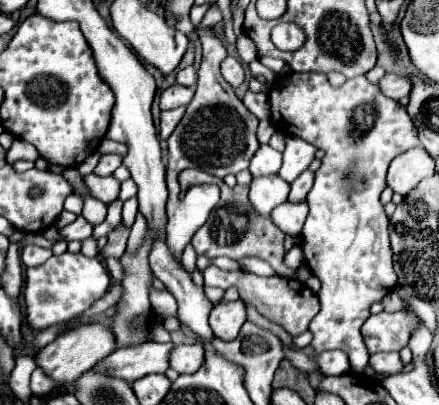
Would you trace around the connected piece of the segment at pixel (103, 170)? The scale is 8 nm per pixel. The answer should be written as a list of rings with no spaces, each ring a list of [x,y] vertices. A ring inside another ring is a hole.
[[[109,153],[101,155],[101,159],[99,159],[97,167],[95,167],[95,175],[101,175],[101,177],[113,175],[113,171],[121,165],[121,161],[123,161],[121,155],[109,155]]]

